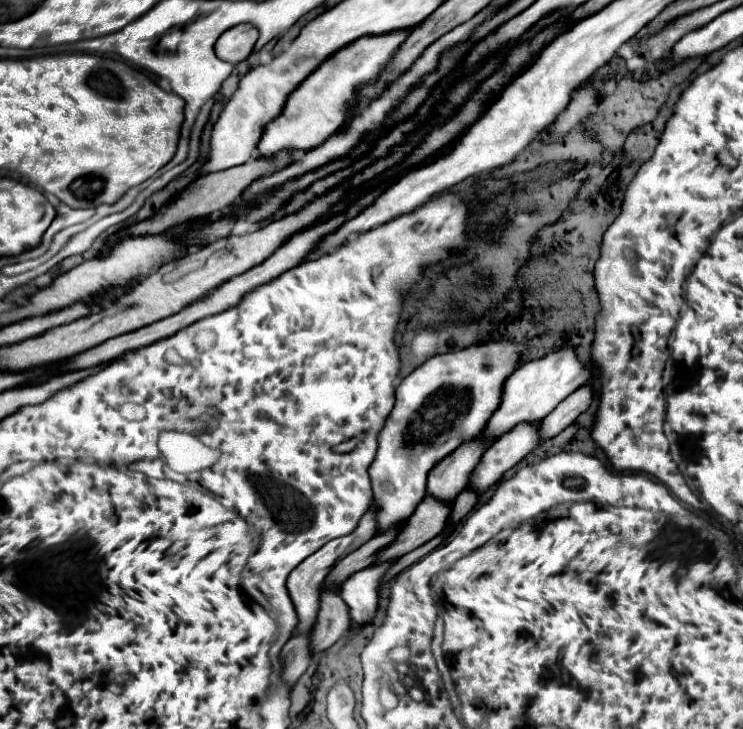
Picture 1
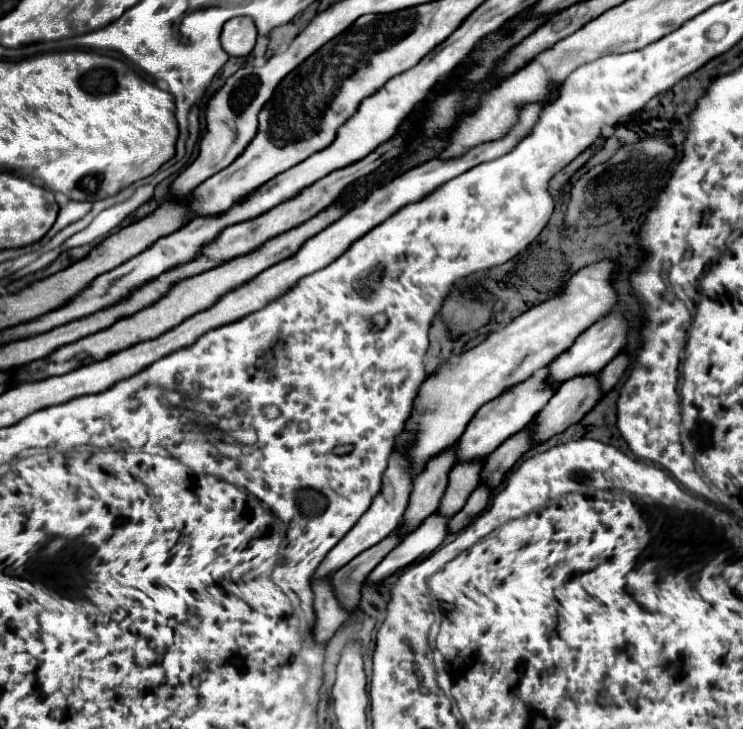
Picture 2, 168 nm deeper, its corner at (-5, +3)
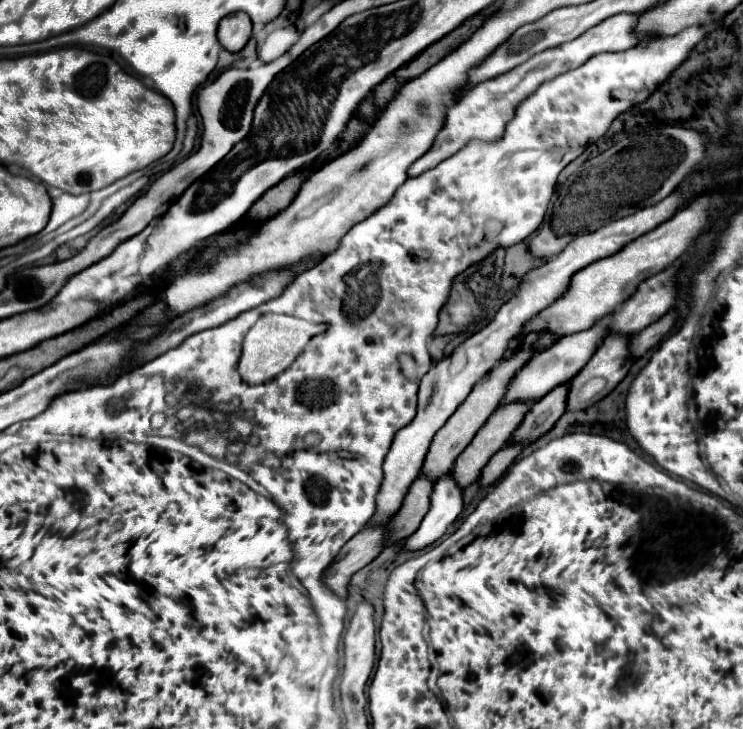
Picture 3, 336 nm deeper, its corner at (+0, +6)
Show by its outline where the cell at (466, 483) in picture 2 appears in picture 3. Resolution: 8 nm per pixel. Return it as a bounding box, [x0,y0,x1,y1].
[452,401,530,487]

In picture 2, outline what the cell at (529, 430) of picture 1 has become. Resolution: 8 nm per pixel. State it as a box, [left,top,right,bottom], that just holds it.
[537,376,601,444]

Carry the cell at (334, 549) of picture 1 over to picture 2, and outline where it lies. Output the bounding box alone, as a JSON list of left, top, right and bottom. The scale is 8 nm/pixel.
[313,454,411,578]

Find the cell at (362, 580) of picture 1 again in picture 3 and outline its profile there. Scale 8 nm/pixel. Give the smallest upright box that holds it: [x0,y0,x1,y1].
[406,473,464,551]

